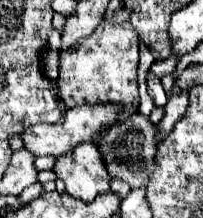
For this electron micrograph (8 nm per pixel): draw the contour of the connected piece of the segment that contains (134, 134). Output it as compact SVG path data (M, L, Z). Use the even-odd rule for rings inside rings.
M136 112L130 118L126 118L124 122L114 124L104 134L100 134L100 138L96 140L96 146L104 158L108 174L112 178L120 178L120 180L128 182L130 188L136 190L136 188L146 186L148 178L152 176L152 170L156 170L156 150L160 144L158 136L160 136L158 126L154 122L150 122L148 116Z

